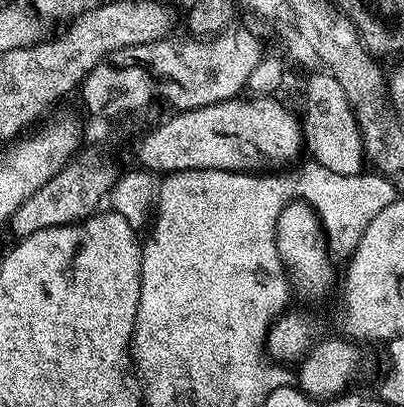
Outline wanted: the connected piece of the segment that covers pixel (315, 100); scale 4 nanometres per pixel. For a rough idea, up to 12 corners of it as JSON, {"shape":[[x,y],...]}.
{"shape":[[312,74],[302,138],[331,173],[362,174],[363,143],[337,79]]}

